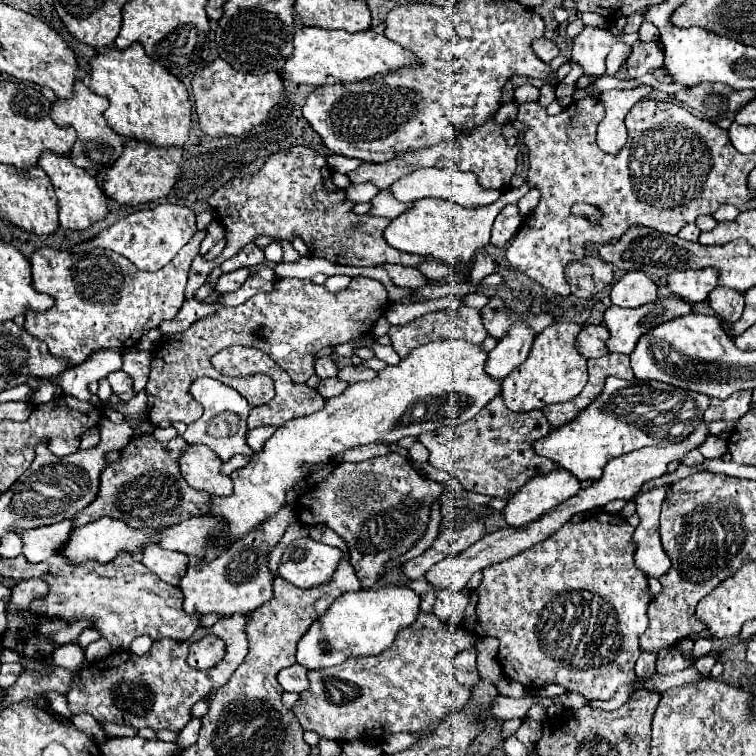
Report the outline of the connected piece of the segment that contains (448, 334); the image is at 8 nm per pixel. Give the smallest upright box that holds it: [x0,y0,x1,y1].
[389,307,487,357]

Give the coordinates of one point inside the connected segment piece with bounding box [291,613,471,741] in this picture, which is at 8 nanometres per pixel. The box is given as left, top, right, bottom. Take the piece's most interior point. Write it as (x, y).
(409, 687)

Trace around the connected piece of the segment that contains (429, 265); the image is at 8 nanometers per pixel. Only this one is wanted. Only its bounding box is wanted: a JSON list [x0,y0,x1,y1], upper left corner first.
[417,260,451,280]

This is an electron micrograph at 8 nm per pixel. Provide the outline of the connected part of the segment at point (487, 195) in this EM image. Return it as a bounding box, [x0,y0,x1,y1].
[391,169,499,207]

